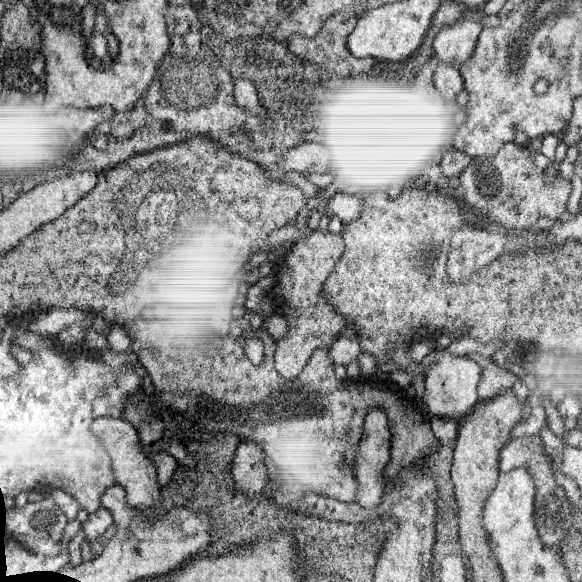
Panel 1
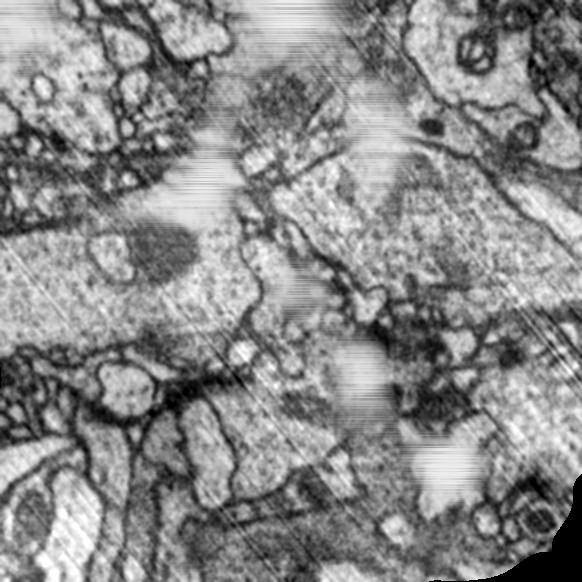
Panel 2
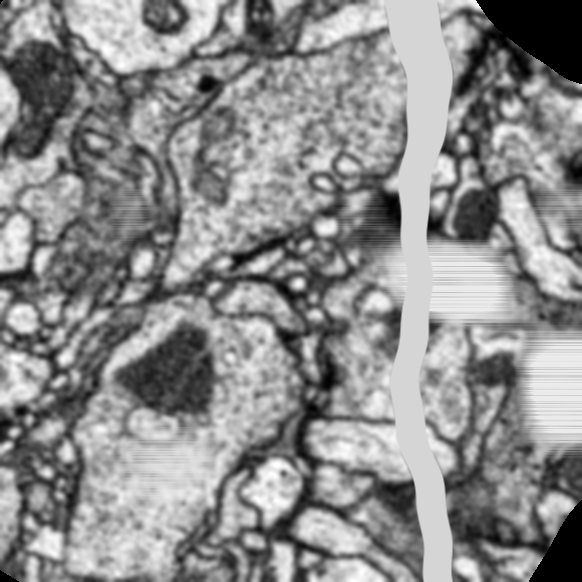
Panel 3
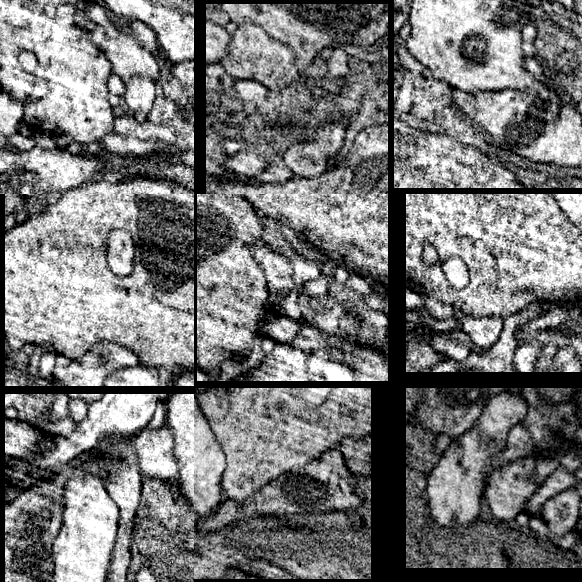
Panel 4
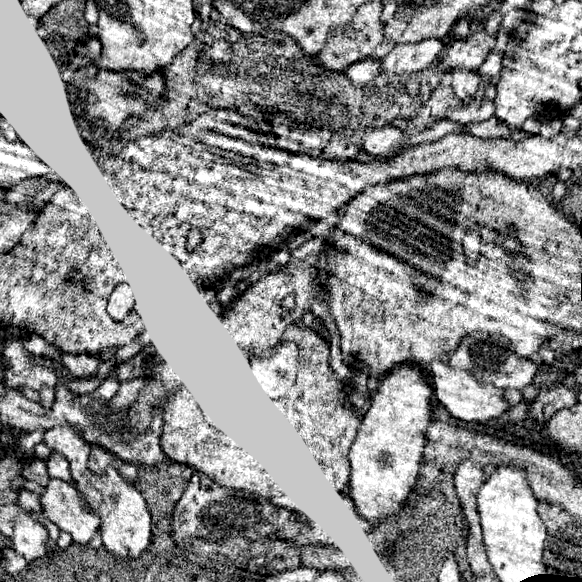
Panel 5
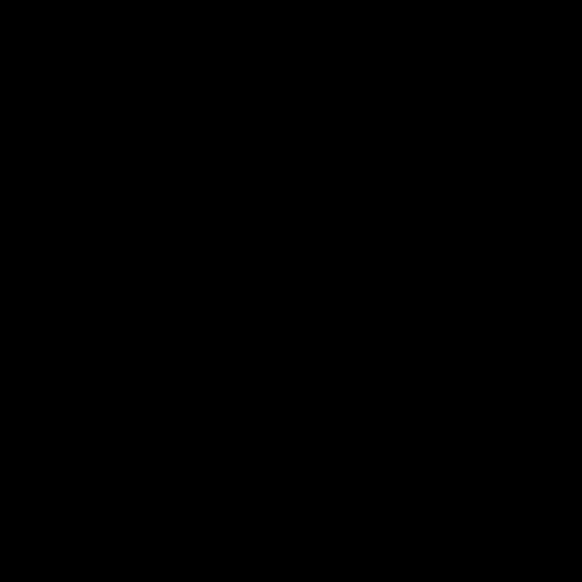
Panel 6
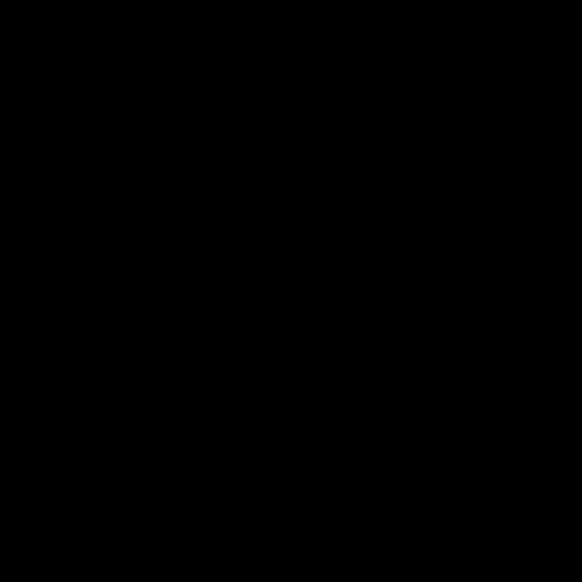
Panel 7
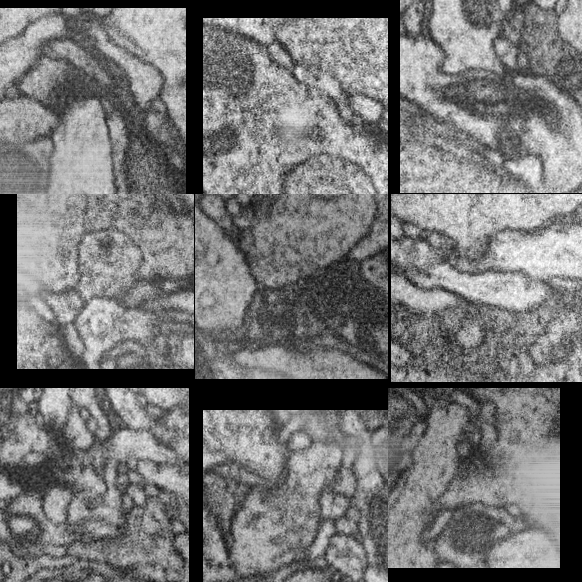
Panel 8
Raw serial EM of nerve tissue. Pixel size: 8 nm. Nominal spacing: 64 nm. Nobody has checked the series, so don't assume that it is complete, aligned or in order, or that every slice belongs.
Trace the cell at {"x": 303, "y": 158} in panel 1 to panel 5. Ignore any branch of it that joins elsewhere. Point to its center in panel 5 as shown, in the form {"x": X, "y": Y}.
{"x": 385, "y": 143}

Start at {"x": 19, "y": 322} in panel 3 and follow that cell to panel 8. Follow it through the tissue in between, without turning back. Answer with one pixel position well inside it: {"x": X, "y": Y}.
{"x": 138, "y": 496}

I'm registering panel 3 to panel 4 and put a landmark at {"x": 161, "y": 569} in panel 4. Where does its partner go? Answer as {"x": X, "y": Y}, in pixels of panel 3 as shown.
{"x": 466, "y": 546}

